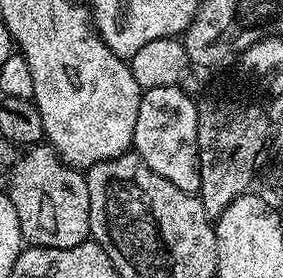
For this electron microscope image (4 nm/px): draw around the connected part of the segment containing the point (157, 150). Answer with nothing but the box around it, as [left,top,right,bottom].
[132,86,200,193]

